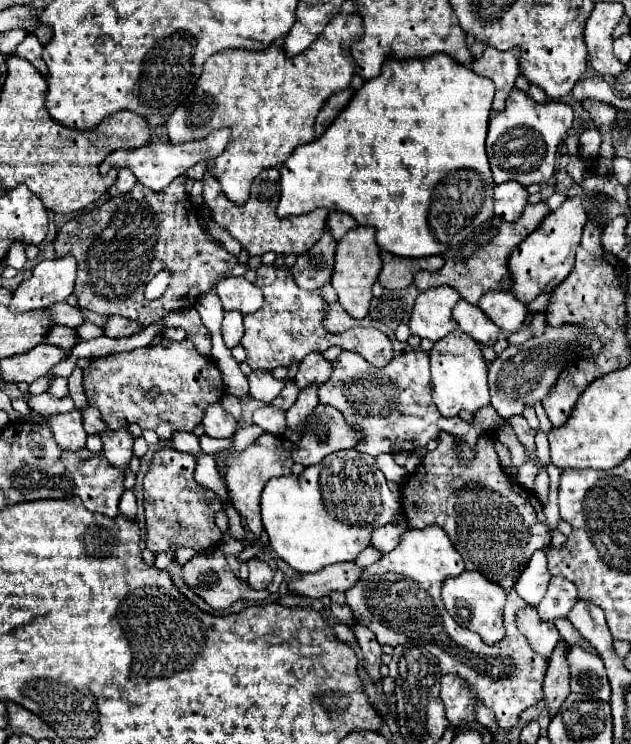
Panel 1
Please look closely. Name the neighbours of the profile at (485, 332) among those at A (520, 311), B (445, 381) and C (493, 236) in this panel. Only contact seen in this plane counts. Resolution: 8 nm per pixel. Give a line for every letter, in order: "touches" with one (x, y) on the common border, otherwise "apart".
A: touches (488, 318)
B: touches (469, 336)
C: touches (468, 301)

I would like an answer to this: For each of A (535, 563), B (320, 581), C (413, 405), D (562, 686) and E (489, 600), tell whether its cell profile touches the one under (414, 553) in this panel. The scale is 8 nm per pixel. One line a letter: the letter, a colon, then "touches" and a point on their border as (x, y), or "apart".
A: touches (520, 597)
B: touches (357, 581)
C: apart
D: touches (543, 680)
E: touches (472, 630)

